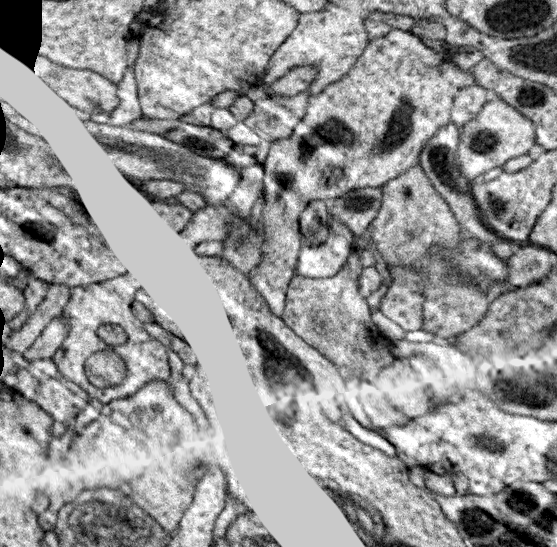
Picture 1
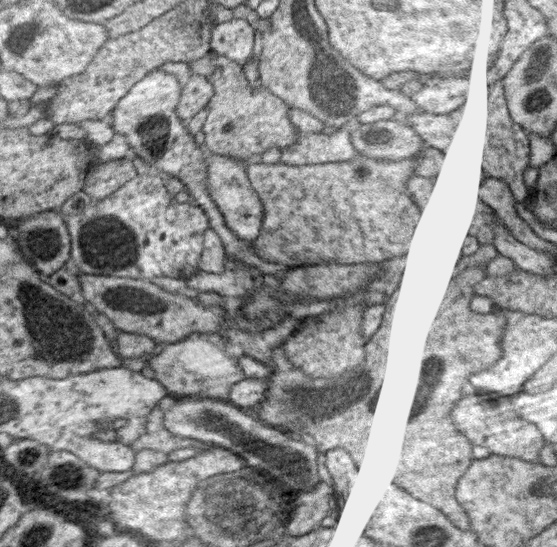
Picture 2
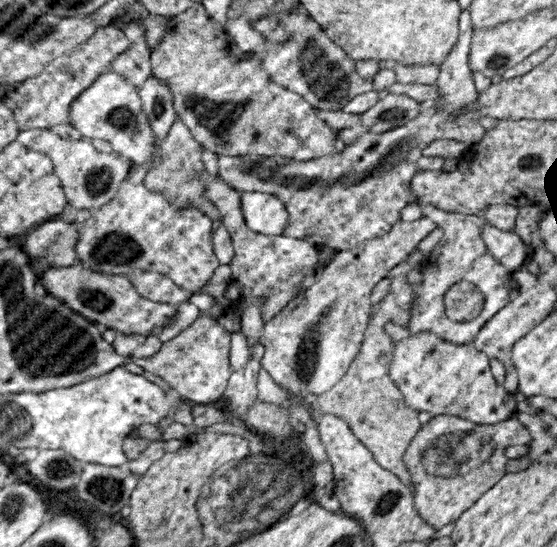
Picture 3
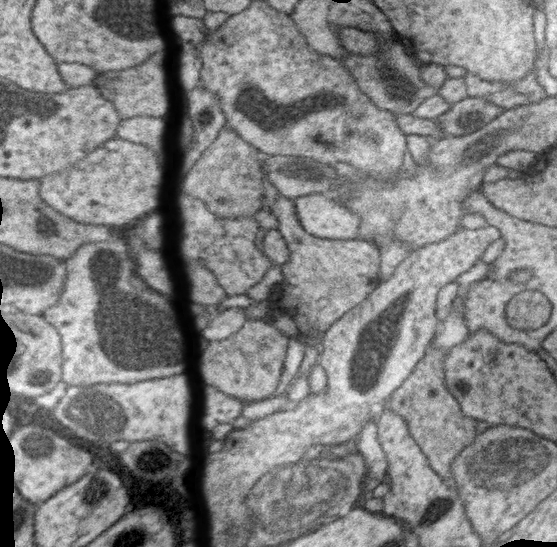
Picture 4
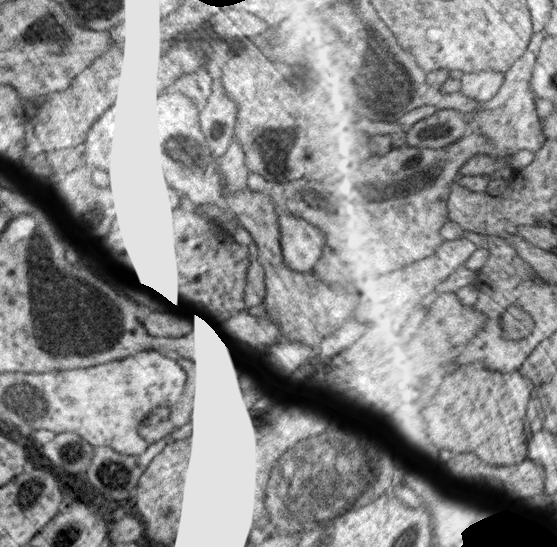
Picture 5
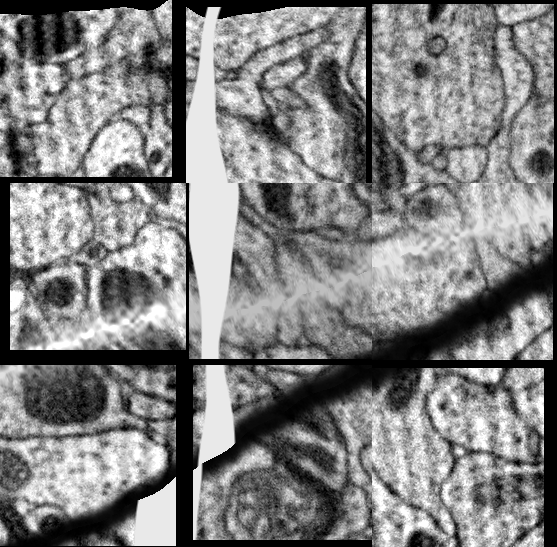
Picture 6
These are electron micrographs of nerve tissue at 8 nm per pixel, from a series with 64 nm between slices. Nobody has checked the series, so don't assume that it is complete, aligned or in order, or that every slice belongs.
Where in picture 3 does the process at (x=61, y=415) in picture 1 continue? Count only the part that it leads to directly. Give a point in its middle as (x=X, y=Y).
(x=512, y=323)

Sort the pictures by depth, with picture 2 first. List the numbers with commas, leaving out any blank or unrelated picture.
2, 6, 5, 3, 4, 1

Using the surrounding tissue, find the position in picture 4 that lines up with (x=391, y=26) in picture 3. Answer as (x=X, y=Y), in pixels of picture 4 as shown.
(x=463, y=33)

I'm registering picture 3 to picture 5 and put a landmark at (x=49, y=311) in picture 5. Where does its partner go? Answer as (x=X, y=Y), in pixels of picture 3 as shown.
(x=26, y=334)

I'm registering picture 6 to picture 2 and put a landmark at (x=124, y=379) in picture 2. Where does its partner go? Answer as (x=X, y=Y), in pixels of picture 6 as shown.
(x=133, y=441)

